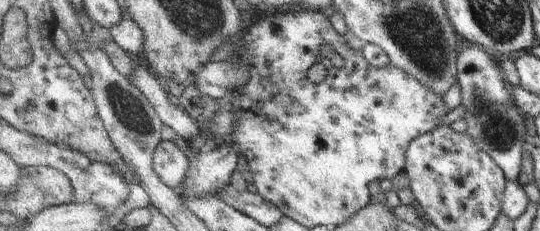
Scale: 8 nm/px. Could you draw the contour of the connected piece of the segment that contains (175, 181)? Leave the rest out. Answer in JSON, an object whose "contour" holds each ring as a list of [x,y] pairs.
{"contour":[[[162,140],[158,143],[153,164],[160,179],[170,189],[178,189],[178,185],[185,182],[190,169],[189,157],[174,140]]]}

